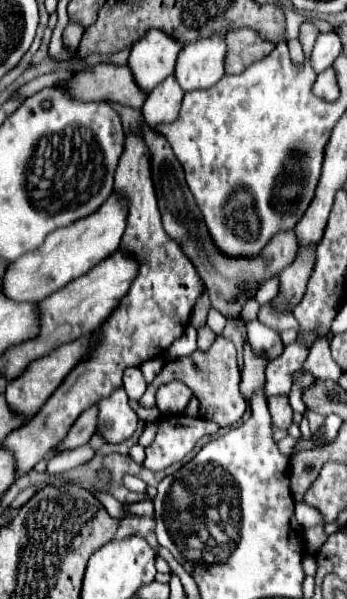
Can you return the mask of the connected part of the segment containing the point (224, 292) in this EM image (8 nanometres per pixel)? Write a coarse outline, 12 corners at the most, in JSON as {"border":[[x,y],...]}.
{"border":[[144,128],[166,234],[192,260],[212,308],[240,318],[240,282],[264,284],[296,258],[294,230],[260,254],[212,240],[166,138]]}

